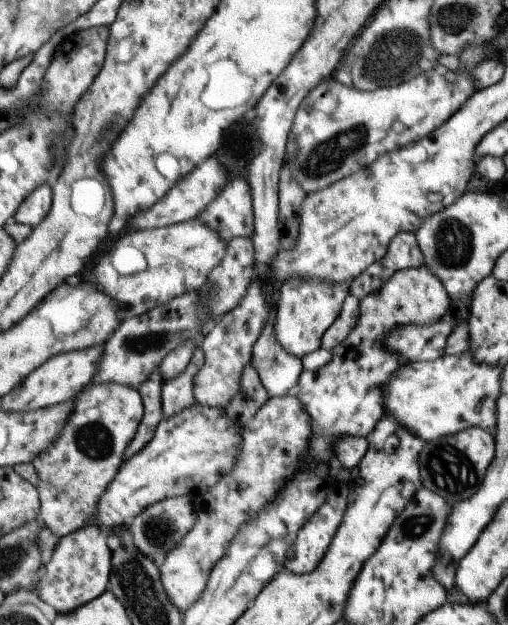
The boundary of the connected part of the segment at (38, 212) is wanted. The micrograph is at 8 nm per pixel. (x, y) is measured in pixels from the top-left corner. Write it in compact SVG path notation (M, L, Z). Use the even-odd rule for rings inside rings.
M48 185L40 186L17 211L16 219L29 226L39 226L52 212L54 192Z

